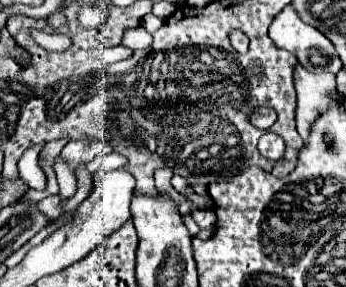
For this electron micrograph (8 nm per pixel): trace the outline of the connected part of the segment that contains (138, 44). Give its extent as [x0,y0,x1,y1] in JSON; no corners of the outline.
[125,28,153,50]

